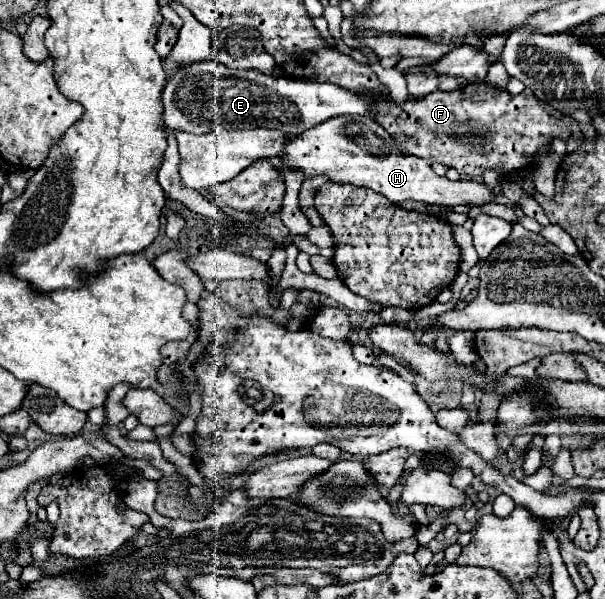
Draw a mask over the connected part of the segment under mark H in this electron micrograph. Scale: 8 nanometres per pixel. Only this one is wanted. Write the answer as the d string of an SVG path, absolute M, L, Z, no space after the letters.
M371 114L335 116L325 124L317 124L317 128L309 128L309 132L299 134L289 144L285 144L281 160L281 168L299 170L305 178L327 176L335 184L371 188L373 192L383 194L391 204L419 200L459 210L459 206L481 206L493 200L491 190L485 184L467 180L451 182L449 178L435 176L427 160L401 154L397 142L373 120Z

